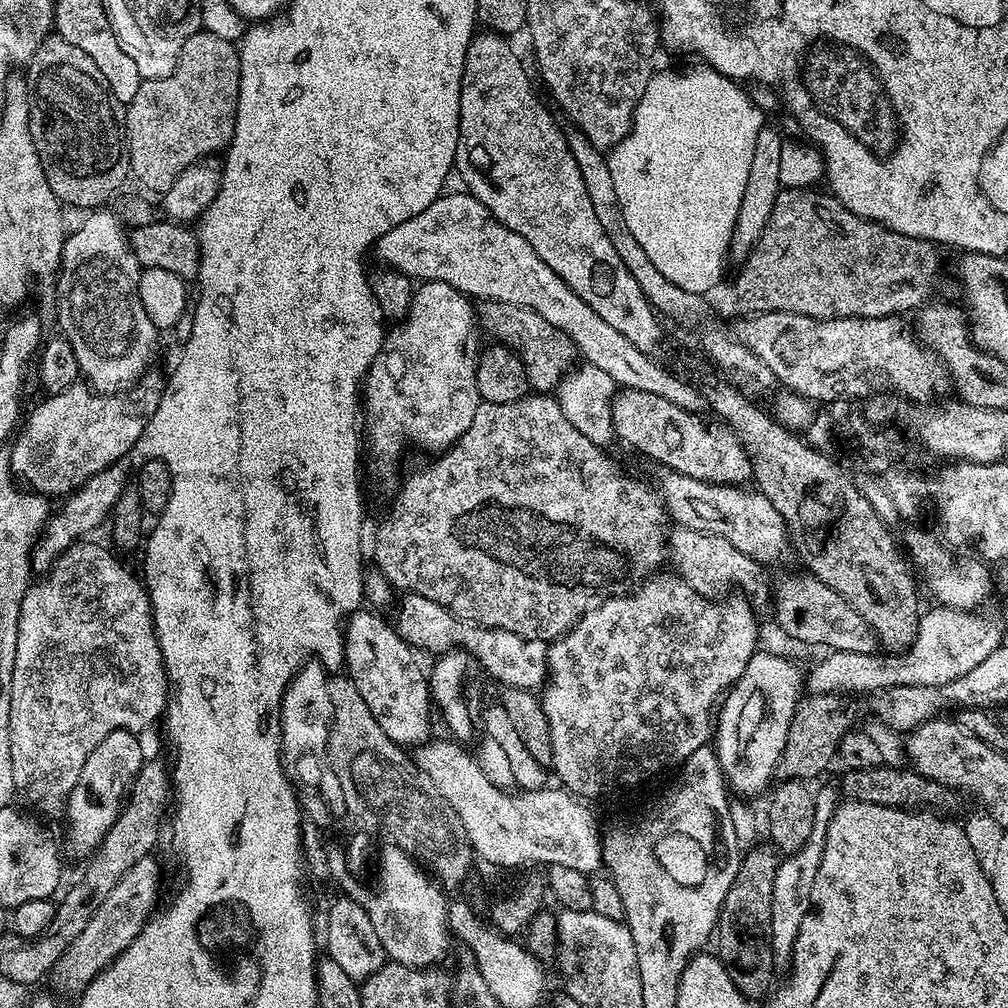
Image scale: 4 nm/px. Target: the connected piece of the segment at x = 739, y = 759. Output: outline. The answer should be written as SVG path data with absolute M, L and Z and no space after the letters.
M757 650L752 655L744 673L736 679L731 688L727 689L723 697L724 705L721 708L719 705L718 715L714 720L714 747L727 787L737 797L749 798L748 796L760 795L763 797L769 791L776 776L776 767L780 765L780 759L786 750L790 722L794 718L796 706L801 699L801 673L796 673L795 666L786 657L775 656L774 653L764 652L764 650Z

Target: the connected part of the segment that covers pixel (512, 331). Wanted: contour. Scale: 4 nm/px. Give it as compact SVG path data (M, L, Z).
M481 300L478 304L478 324L485 337L493 336L491 339L495 343L511 348L520 357L529 385L537 393L551 393L576 364L575 360L578 360L575 342L562 330L558 330L558 326L550 326L542 314L534 314L534 310L529 308Z

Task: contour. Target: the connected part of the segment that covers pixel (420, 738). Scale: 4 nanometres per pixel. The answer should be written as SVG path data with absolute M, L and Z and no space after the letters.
M361 610L353 612L347 621L344 629L346 672L388 737L401 746L419 746L430 736L428 711L434 708L430 680L416 661L417 653L398 635L395 627L380 616L383 615L372 610Z

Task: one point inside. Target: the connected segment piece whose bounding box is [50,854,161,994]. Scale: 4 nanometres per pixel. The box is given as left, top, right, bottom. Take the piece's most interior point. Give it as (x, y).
(118, 920)

